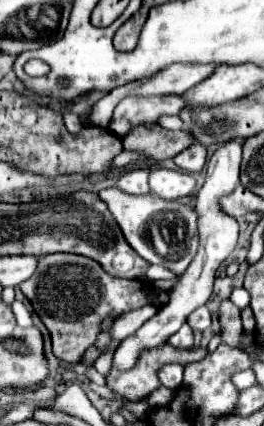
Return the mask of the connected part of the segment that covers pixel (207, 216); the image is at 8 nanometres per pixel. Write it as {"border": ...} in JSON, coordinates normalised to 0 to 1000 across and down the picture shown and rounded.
{"border":[[[898,326],[883,331],[852,331],[845,340],[822,345],[822,354],[799,364],[792,383],[784,383],[784,420],[777,434],[754,444],[746,453],[746,505],[754,505],[754,556],[761,556],[761,575],[754,589],[739,599],[739,608],[723,613],[723,622],[708,627],[708,636],[686,646],[678,664],[648,678],[648,697],[640,711],[617,716],[602,725],[602,735],[587,744],[572,744],[519,782],[504,782],[496,791],[481,791],[451,819],[428,833],[420,847],[420,866],[451,866],[451,871],[481,871],[504,866],[504,857],[519,852],[534,824],[549,819],[580,819],[617,810],[655,782],[670,782],[670,772],[686,772],[686,763],[708,754],[708,744],[723,739],[723,730],[739,730],[746,721],[777,716],[799,697],[807,683],[807,655],[814,641],[830,631],[830,622],[867,603],[867,594],[883,589],[890,570],[898,570],[898,552],[905,552],[905,528],[883,509],[837,500],[830,491],[830,467],[867,458],[898,430],[905,430],[905,387],[913,387],[913,336]]]}

